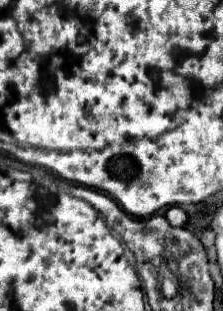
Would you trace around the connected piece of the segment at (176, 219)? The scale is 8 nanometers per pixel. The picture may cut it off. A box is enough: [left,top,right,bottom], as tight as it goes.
[165,206,187,226]

